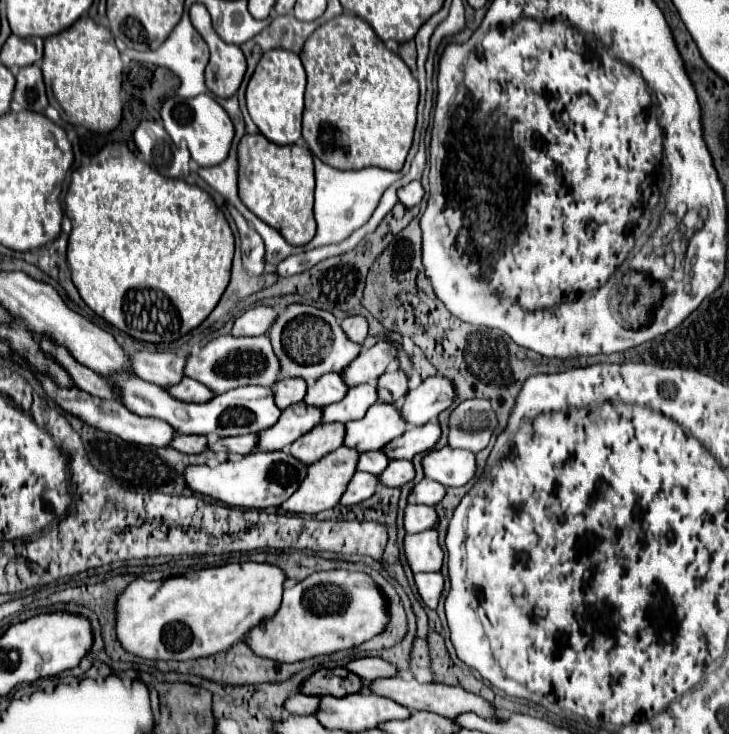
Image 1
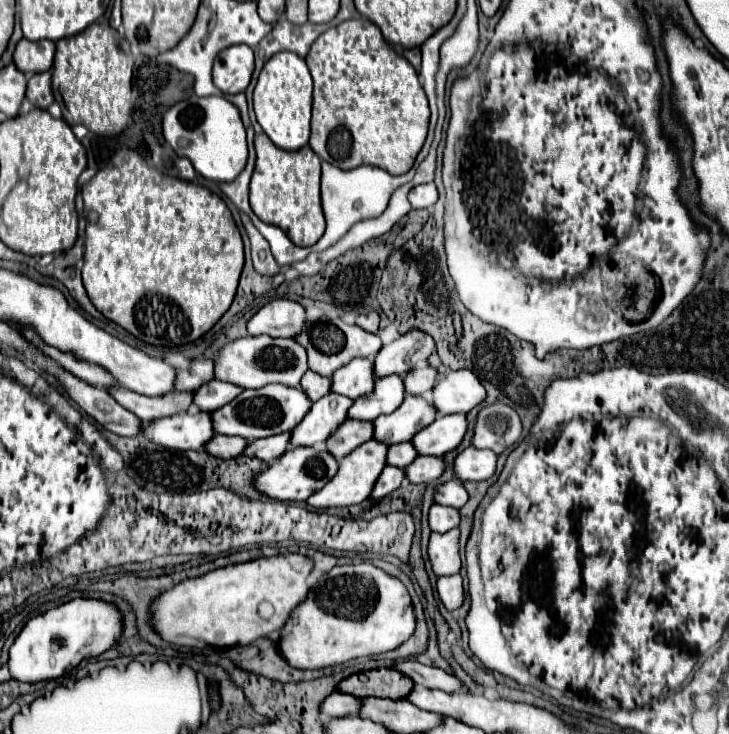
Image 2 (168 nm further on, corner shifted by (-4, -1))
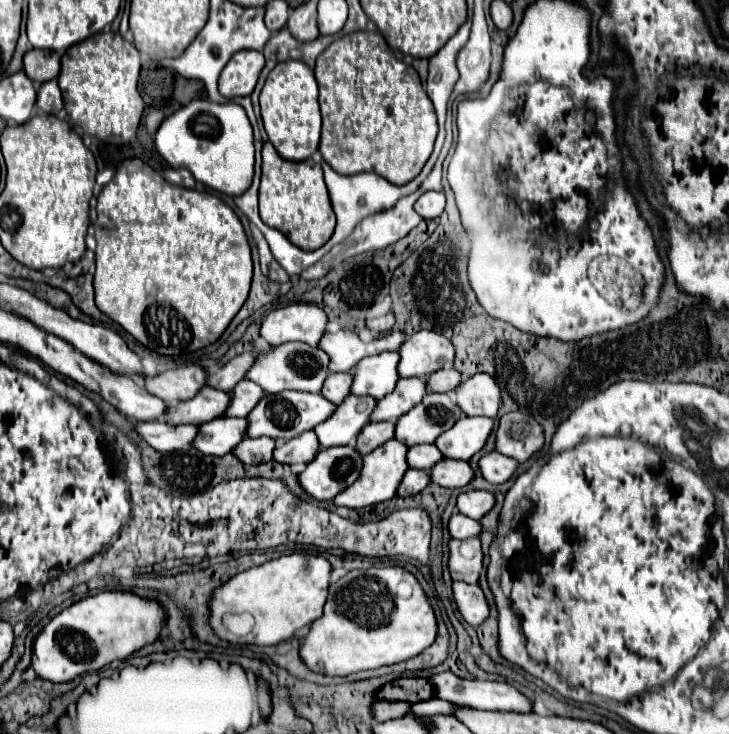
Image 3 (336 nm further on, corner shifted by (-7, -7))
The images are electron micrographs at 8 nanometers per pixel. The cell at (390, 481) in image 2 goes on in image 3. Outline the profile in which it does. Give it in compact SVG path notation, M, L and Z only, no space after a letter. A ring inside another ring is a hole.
M408 470L404 474L404 480L398 486L398 496L414 496L420 490L424 490L428 486L428 482L430 482L428 472L424 472L424 470Z

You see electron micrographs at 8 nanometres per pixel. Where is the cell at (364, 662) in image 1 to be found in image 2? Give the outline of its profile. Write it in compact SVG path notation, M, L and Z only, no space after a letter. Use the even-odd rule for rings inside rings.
M403 660L395 668L409 674L409 678L413 678L413 682L417 686L423 686L423 688L429 688L429 690L443 690L443 692L449 692L449 694L465 692L465 684L457 676L453 676L453 674L441 670L441 668L425 666L417 660Z

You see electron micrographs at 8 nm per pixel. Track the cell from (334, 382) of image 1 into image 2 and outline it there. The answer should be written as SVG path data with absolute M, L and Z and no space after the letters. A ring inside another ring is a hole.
M353 358L353 362L341 366L333 374L333 392L349 396L349 398L361 398L375 390L375 372L373 372L373 360L369 358Z

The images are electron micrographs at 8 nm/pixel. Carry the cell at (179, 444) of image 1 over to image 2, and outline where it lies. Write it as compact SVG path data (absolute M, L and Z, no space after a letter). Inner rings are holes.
M217 434L217 438L213 438L213 442L209 442L209 446L205 446L205 450L209 454L219 456L219 458L237 458L237 456L241 456L245 452L247 444L249 442L245 438Z

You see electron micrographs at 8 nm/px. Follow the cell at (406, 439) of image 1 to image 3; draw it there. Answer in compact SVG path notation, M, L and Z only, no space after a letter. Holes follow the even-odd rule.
M462 416L448 432L442 432L434 444L440 448L444 458L470 460L486 444L490 430L492 430L490 418Z

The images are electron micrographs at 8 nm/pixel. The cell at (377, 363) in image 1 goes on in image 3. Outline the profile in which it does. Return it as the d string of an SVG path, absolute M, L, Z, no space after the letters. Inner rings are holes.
M420 330L404 340L400 346L398 376L428 376L436 372L444 362L452 362L454 346L438 332Z

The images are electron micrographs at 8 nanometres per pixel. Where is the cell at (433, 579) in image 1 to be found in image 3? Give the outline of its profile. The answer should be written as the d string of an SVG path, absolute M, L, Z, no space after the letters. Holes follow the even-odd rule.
M452 582L452 594L458 612L470 626L478 626L484 622L484 618L488 616L488 604L484 600L482 590L476 584Z

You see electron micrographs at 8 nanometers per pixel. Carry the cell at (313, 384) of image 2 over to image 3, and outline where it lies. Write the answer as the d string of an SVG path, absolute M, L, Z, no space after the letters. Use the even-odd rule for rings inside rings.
M346 372L346 374L330 374L324 382L324 388L322 388L322 396L326 400L330 400L332 404L340 404L348 394L350 394L350 384L352 384L352 374Z

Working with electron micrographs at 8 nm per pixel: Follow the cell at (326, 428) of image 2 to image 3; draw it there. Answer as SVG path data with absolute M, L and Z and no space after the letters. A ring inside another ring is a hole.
M346 396L342 404L336 406L336 412L320 426L314 428L320 448L330 448L330 446L346 446L354 444L358 432L362 426L368 422L370 412L374 410L376 400L370 396L358 398L358 396Z

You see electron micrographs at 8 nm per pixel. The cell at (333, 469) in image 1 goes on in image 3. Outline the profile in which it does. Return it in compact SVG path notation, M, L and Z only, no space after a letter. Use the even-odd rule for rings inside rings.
M388 440L388 444L382 444L380 448L366 454L364 456L364 468L360 470L360 476L356 478L352 488L346 488L344 492L340 492L340 496L334 496L332 502L336 506L346 506L346 508L364 508L364 506L378 504L378 502L394 498L396 488L398 488L404 472L408 470L406 450L408 448L404 444L400 444L398 440Z

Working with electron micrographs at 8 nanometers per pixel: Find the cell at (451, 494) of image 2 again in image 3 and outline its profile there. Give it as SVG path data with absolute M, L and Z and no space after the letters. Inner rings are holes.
M468 490L460 494L456 500L458 512L476 520L480 520L484 512L488 512L492 506L494 506L494 496L484 490Z

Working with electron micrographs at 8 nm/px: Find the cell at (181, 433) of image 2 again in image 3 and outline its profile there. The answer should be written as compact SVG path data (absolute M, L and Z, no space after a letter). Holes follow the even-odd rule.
M216 418L200 424L200 436L196 436L192 446L210 456L224 456L244 440L244 432L246 418Z

